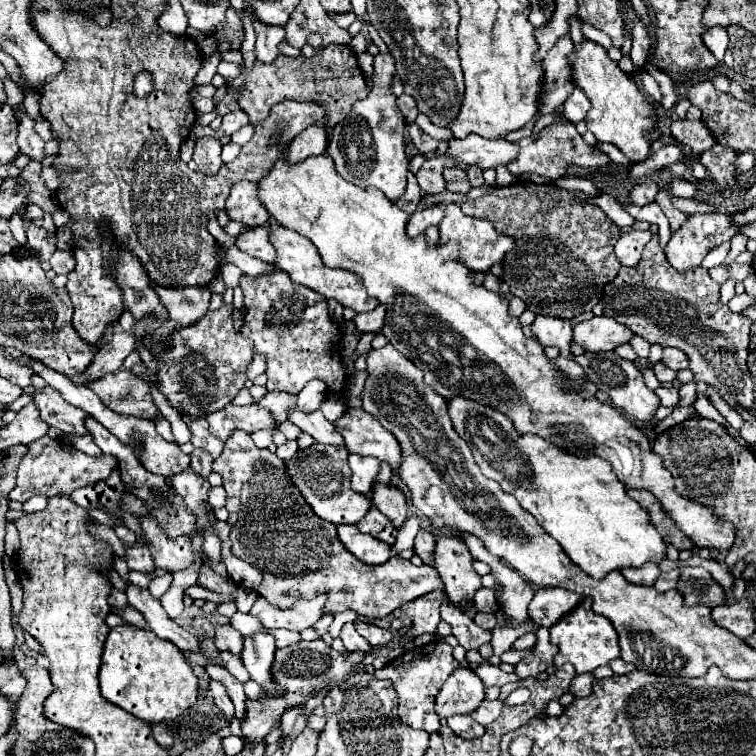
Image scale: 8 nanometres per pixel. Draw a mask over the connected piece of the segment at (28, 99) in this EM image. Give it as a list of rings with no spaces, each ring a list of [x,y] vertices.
[[[27,92],[27,94],[25,94],[23,106],[25,106],[27,114],[29,114],[35,122],[43,122],[43,120],[45,120],[45,118],[41,118],[41,114],[39,114],[39,100],[37,100],[37,94],[35,94],[35,92]]]

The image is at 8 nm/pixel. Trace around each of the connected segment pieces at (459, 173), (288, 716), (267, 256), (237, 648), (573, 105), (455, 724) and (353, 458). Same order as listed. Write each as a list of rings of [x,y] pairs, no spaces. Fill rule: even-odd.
[[[445,168],[443,178],[445,178],[445,186],[447,186],[449,192],[455,192],[455,194],[463,194],[465,196],[471,190],[471,182],[467,178],[467,170]]]
[[[299,704],[296,706],[296,708],[292,710],[287,710],[281,719],[281,730],[282,730],[282,736],[279,741],[283,740],[288,736],[288,734],[292,731],[293,726],[295,724],[295,721],[297,717],[301,714],[304,713],[305,710],[305,705],[304,704]]]
[[[257,226],[257,228],[251,228],[249,232],[241,234],[237,238],[237,246],[253,258],[259,258],[265,262],[275,262],[275,248],[269,240],[269,228],[265,228],[265,226]]]
[[[231,624],[215,626],[215,646],[217,650],[229,650],[233,654],[241,654],[243,650],[243,634],[235,630]]]
[[[575,88],[573,94],[563,102],[563,116],[569,120],[569,122],[579,122],[585,118],[587,110],[591,108],[591,102],[589,98],[585,96],[585,92],[581,88]]]
[[[457,714],[457,716],[451,716],[447,720],[447,726],[457,734],[457,736],[463,736],[463,738],[477,738],[485,732],[485,728],[481,724],[477,724],[469,714]]]
[[[349,454],[349,466],[353,472],[351,474],[351,488],[359,494],[371,494],[381,462],[377,458],[371,458],[371,456]]]

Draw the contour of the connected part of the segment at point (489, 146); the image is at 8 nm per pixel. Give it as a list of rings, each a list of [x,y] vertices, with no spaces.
[[[469,134],[469,138],[451,140],[449,154],[463,164],[475,164],[485,170],[513,162],[519,156],[519,144],[509,140],[485,140],[477,134]]]

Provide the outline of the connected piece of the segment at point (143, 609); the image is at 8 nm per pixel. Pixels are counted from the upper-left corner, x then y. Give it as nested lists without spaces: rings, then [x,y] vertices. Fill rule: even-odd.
[[[125,580],[125,586],[127,586],[125,594],[127,594],[129,604],[133,608],[137,608],[145,616],[149,628],[159,638],[165,638],[165,640],[173,642],[183,652],[189,650],[189,652],[195,652],[195,654],[203,656],[203,652],[201,652],[201,640],[195,634],[191,634],[185,628],[181,628],[179,624],[175,624],[173,620],[169,620],[169,616],[165,614],[161,602],[157,598],[153,598],[147,588],[139,588],[139,586],[131,584],[129,580]]]

